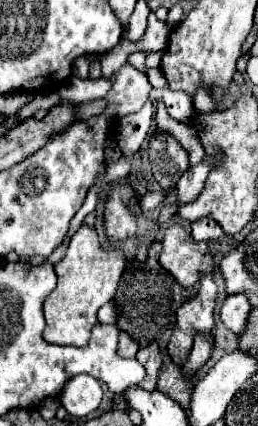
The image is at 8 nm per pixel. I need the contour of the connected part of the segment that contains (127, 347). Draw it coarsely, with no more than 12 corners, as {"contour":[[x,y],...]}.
{"contour":[[126,334],[118,338],[118,356],[134,358],[138,346]]}

